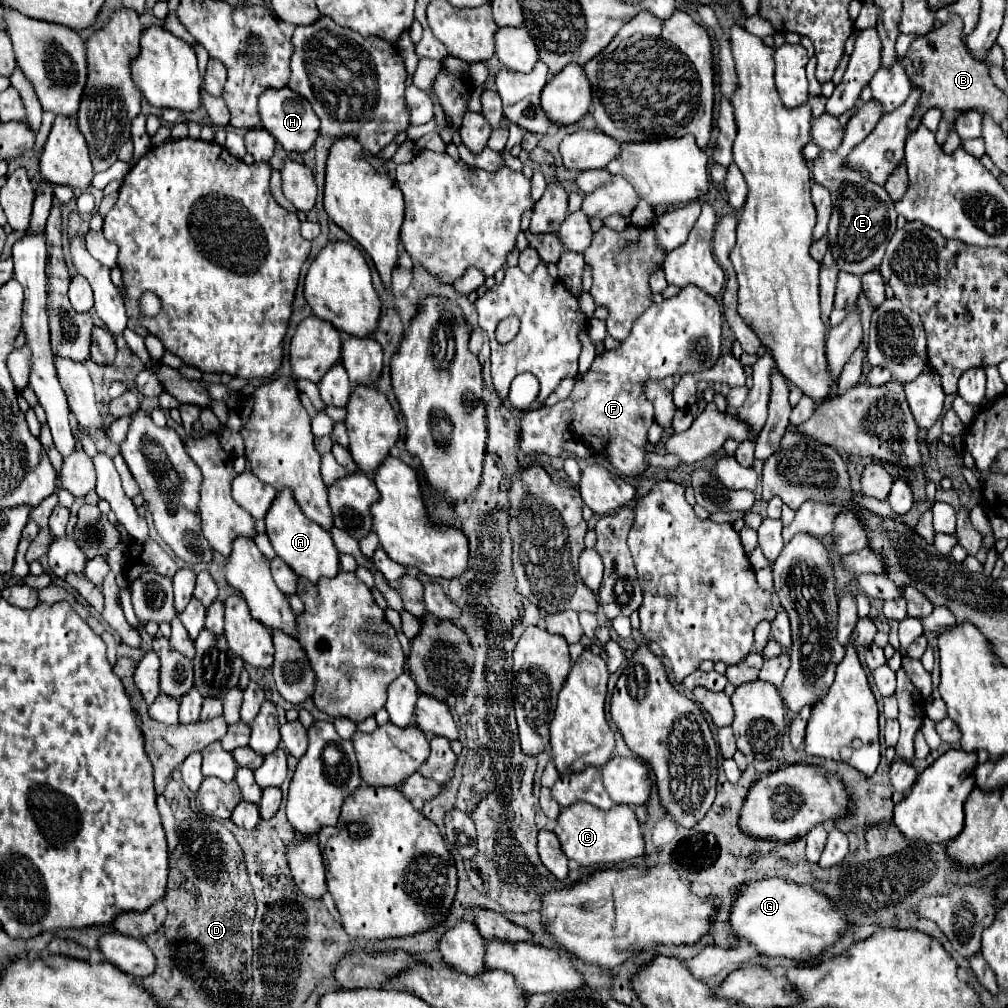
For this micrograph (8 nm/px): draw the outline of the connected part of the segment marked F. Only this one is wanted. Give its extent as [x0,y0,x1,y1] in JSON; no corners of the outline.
[519,286,721,478]

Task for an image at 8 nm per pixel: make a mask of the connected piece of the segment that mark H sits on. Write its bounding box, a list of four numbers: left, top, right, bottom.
[261,86,319,152]

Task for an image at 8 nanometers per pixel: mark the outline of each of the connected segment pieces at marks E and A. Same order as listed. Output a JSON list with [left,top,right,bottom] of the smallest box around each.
[[811,100,897,276],[265,490,341,582]]

